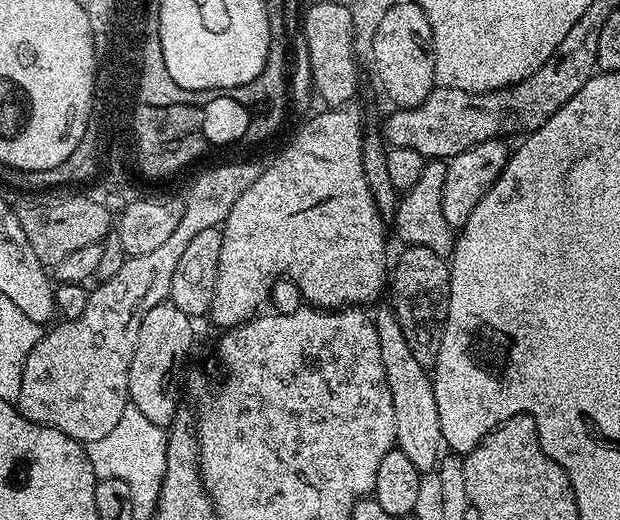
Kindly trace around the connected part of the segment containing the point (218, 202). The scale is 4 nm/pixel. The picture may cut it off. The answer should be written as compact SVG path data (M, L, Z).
M226 163L202 172L191 185L190 192L184 195L184 217L180 217L171 235L157 249L152 249L152 253L129 256L115 276L101 280L97 284L98 288L90 291L88 306L84 308L84 313L80 313L80 317L59 322L59 327L51 326L51 331L47 330L36 341L32 353L28 353L24 361L20 397L16 400L18 411L25 419L60 429L60 433L83 445L97 441L116 429L124 409L130 403L128 369L132 369L132 353L136 353L136 337L140 337L140 321L144 313L169 300L176 261L180 261L180 253L184 253L192 237L196 237L200 229L221 228L232 205L236 205L236 197L240 197L240 193L244 193L244 189L248 189L248 185L252 185L261 172L261 168L252 163Z

